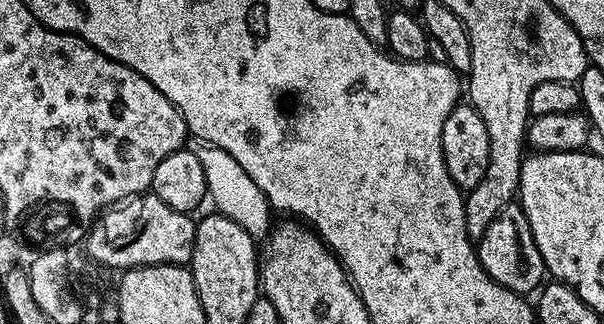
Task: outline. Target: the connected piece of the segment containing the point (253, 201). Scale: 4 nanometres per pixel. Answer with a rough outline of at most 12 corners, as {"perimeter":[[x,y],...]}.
{"perimeter":[[191,136],[220,217],[266,237],[273,209],[261,186],[217,146]]}

